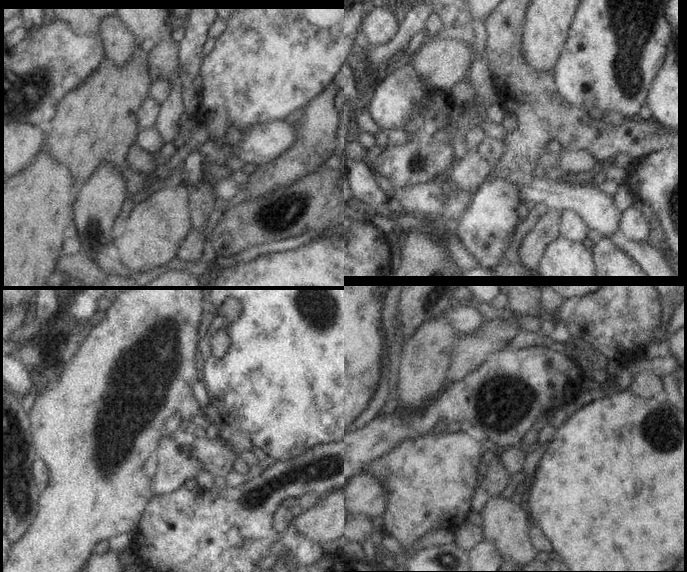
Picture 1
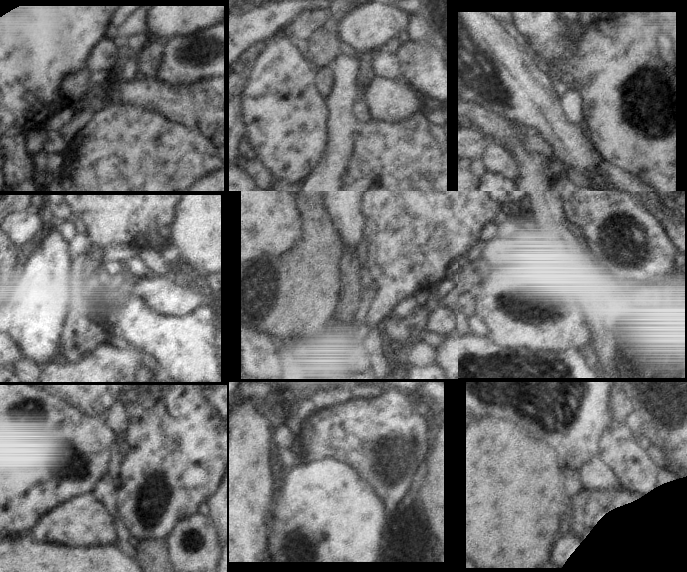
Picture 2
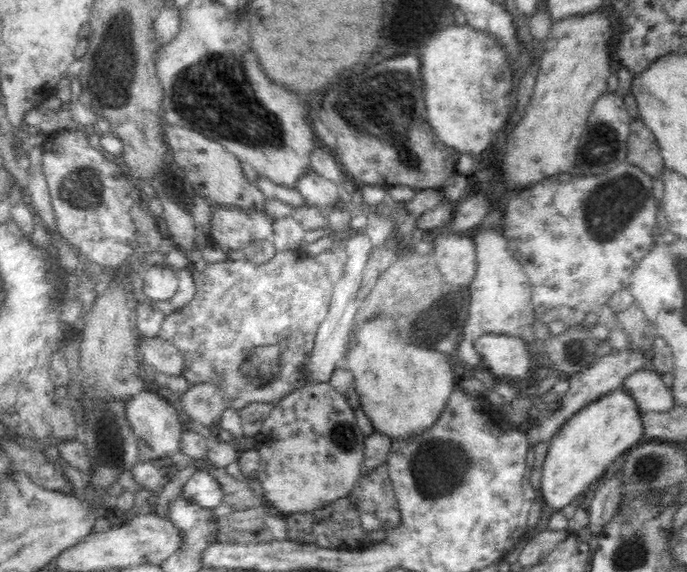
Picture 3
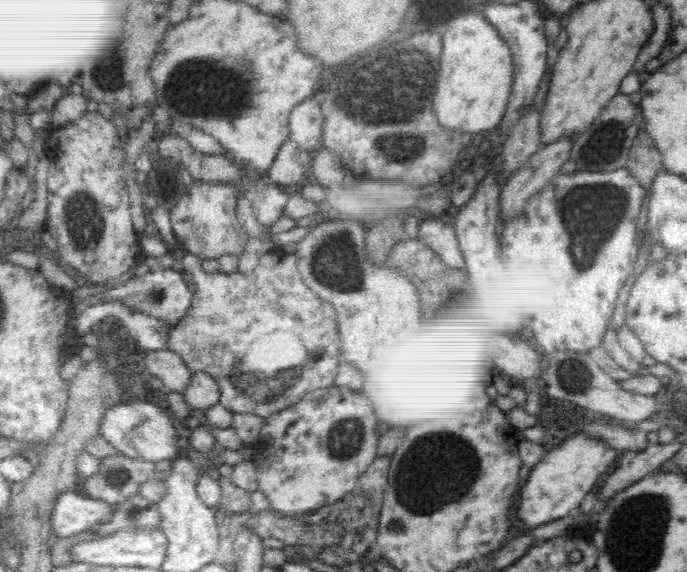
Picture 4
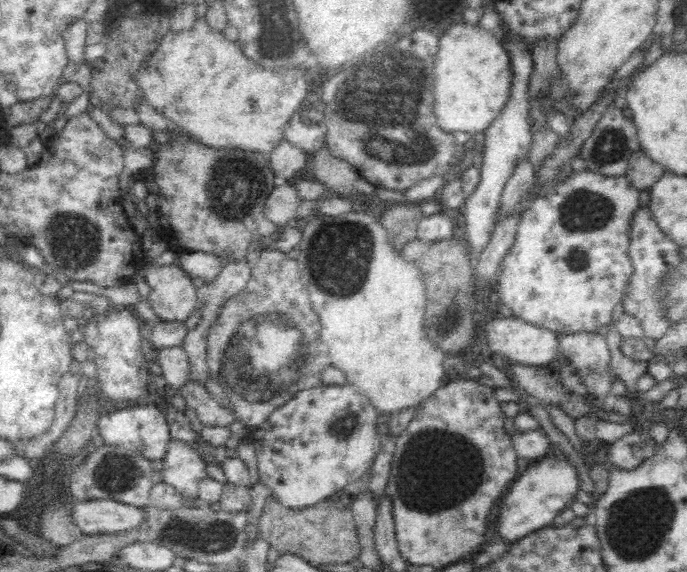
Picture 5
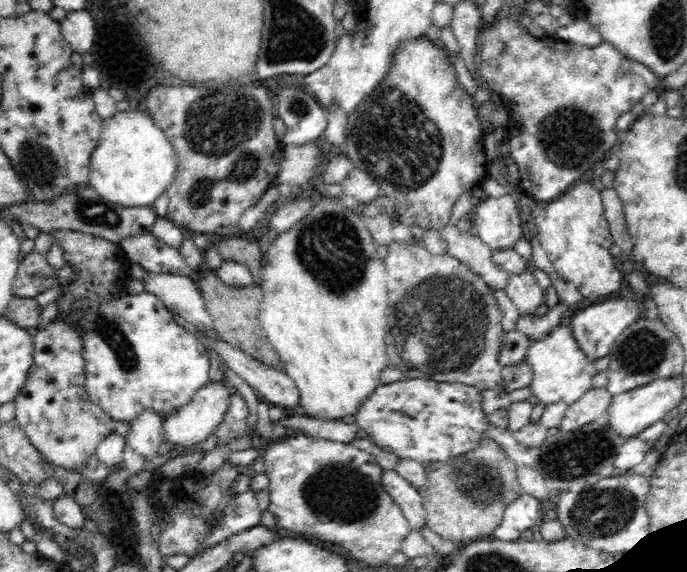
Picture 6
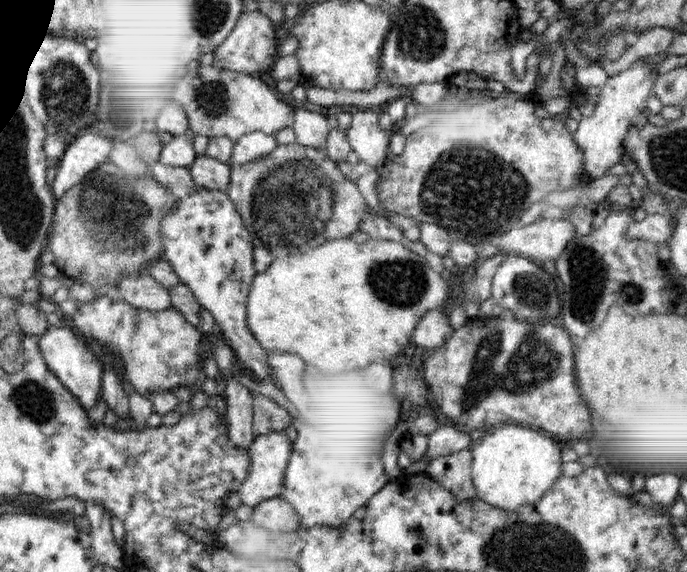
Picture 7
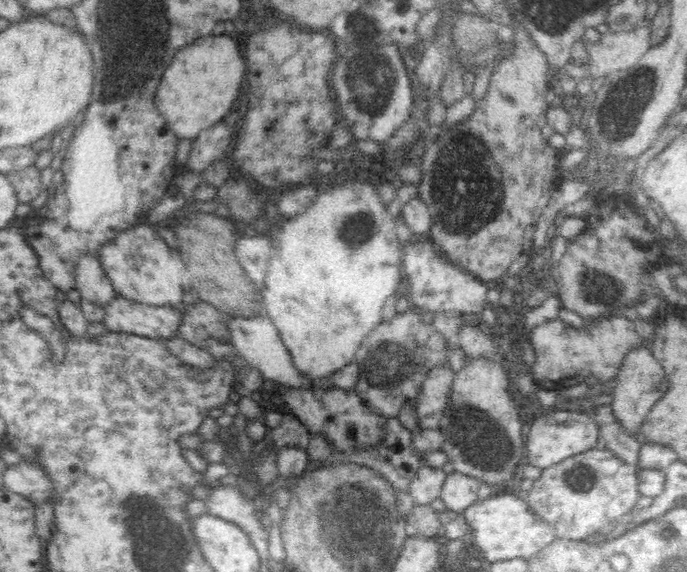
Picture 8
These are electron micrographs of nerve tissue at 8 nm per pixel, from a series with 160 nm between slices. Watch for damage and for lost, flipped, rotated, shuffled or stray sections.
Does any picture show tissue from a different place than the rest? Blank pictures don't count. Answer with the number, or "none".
1

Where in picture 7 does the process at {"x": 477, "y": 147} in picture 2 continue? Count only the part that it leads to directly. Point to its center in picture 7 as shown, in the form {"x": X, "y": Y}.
{"x": 312, "y": 129}

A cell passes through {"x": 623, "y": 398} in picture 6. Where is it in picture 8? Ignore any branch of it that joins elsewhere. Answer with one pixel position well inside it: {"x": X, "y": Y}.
{"x": 500, "y": 524}

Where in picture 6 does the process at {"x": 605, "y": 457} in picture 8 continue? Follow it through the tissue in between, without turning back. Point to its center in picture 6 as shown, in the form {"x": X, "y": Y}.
{"x": 648, "y": 350}

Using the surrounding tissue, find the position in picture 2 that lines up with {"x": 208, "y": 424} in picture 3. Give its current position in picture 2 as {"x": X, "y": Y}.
{"x": 384, "y": 94}

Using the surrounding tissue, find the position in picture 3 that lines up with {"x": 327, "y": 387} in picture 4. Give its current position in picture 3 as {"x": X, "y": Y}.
{"x": 319, "y": 383}

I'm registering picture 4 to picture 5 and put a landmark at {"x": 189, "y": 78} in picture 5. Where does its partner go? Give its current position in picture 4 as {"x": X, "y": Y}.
{"x": 190, "y": 65}

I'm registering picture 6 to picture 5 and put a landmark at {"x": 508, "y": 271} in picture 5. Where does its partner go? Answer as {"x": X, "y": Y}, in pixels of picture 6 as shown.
{"x": 192, "y": 346}

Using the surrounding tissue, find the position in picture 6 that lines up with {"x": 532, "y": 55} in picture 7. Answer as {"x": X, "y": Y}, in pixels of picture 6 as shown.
{"x": 519, "y": 41}

